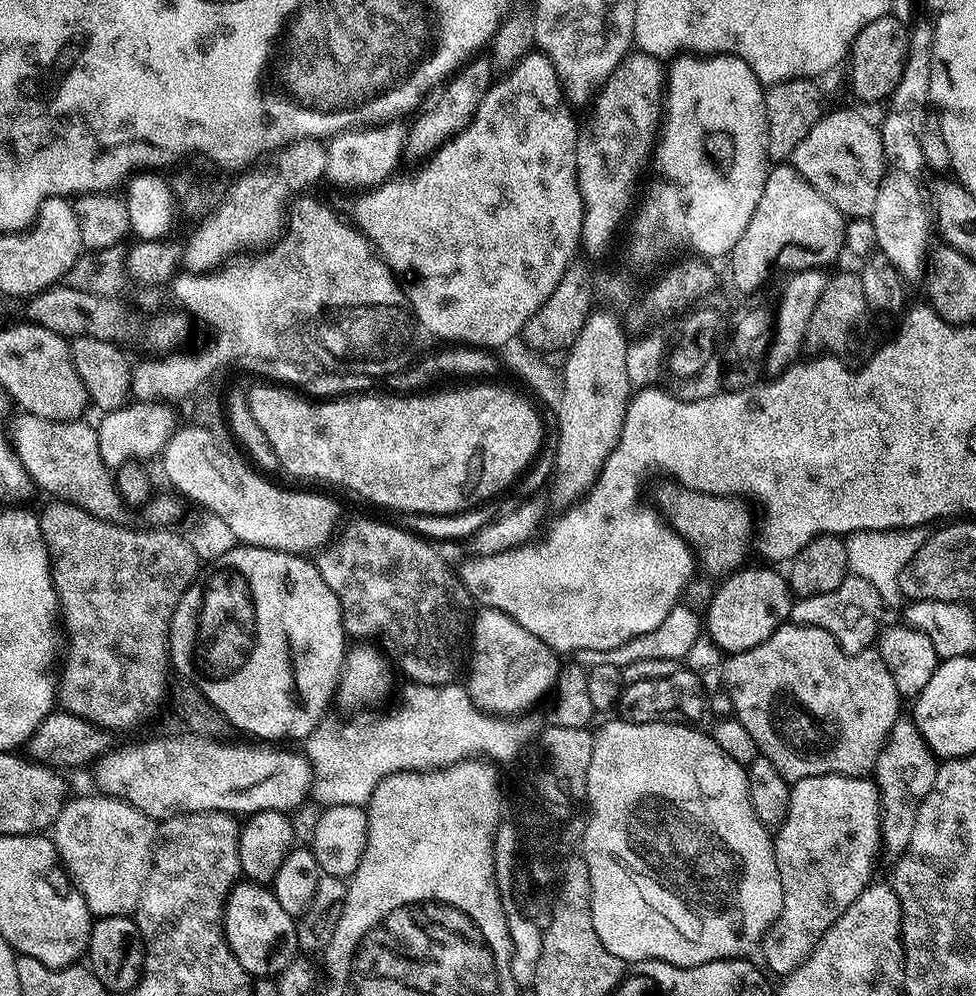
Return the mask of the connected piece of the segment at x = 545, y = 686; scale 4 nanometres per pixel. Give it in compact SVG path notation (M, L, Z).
M482 608L477 611L477 614L473 617L472 625L470 628L470 647L468 650L468 665L466 668L466 676L468 672L468 680L466 679L466 687L468 689L468 696L475 703L476 708L480 711L492 715L496 718L513 718L512 716L518 716L526 713L532 709L547 693L548 695L553 691L556 685L556 680L560 674L562 667L561 659L559 655L553 651L553 649L543 642L539 637L530 633L526 627L522 627L512 616L507 613L497 610L497 608Z

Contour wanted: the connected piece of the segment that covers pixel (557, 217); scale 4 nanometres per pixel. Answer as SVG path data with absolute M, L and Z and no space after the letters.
M533 50L518 66L505 73L489 87L482 98L472 121L458 135L452 137L438 151L428 157L426 166L413 180L389 179L367 191L356 204L356 220L359 231L372 241L381 258L402 281L406 289L407 305L415 317L415 323L424 327L432 336L453 345L471 345L474 348L499 350L506 342L517 339L524 323L550 298L562 278L562 274L573 263L572 255L581 247L584 225L584 203L576 182L576 137L578 120L572 117L566 103L564 90L552 63L543 52Z

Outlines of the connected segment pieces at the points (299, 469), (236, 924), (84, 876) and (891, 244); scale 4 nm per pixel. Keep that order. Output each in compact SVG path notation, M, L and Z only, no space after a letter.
M476 382L473 388L456 388L453 392L432 392L427 394L396 394L393 400L367 400L364 394L345 395L343 398L325 399L313 402L311 399L299 400L292 391L284 386L268 386L272 388L256 388L248 392L250 410L258 426L262 426L262 434L270 438L270 446L274 446L274 454L278 454L280 468L292 476L305 476L308 480L325 480L328 484L341 484L360 496L365 496L372 504L381 504L384 508L393 508L399 514L419 514L421 516L454 516L461 512L481 507L495 492L508 488L519 481L522 473L535 461L541 451L540 439L544 436L544 428L540 425L540 416L532 409L533 401L527 395L519 396L508 388L499 388L496 382Z
M251 882L237 883L224 906L224 937L228 939L230 950L238 962L253 978L276 978L286 969L293 967L292 959L298 956L296 946L296 920L282 906L278 906L278 898L272 893L271 887Z
M95 795L80 796L77 800L69 799L57 814L50 836L56 845L56 853L60 855L64 871L72 879L72 885L82 894L93 917L132 916L152 869L152 854L158 832L152 817L139 812L134 805L125 800L117 800L115 796Z
M920 24L911 29L908 37L908 57L906 66L902 70L902 78L898 86L893 90L887 101L888 113L884 121L879 121L878 127L882 146L884 147L884 177L882 186L878 190L878 202L874 202L874 210L871 219L874 222L874 234L876 235L876 247L900 272L905 281L911 282L925 275L926 261L930 256L928 248L928 235L934 232L934 216L930 211L930 200L924 197L924 188L920 185L920 175L926 172L926 165L922 158L922 146L920 145L920 132L924 129L924 121L929 119L930 97L928 87L930 86L930 62L932 61L932 33L933 25Z

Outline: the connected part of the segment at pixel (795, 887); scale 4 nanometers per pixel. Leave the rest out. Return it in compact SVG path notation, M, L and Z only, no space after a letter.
M815 776L802 778L792 784L790 806L774 836L778 874L782 878L782 910L778 918L764 935L762 949L769 973L777 972L780 978L796 971L824 932L862 894L862 890L873 883L872 871L876 868L876 855L882 852L882 813L880 789L871 779L858 776Z

